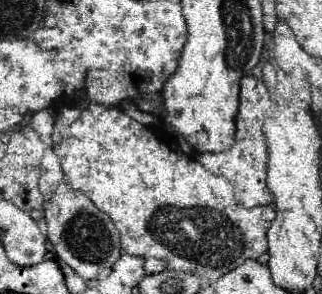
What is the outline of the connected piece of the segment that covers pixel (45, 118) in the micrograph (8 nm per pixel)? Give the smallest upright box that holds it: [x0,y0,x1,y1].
[31,109,53,143]

